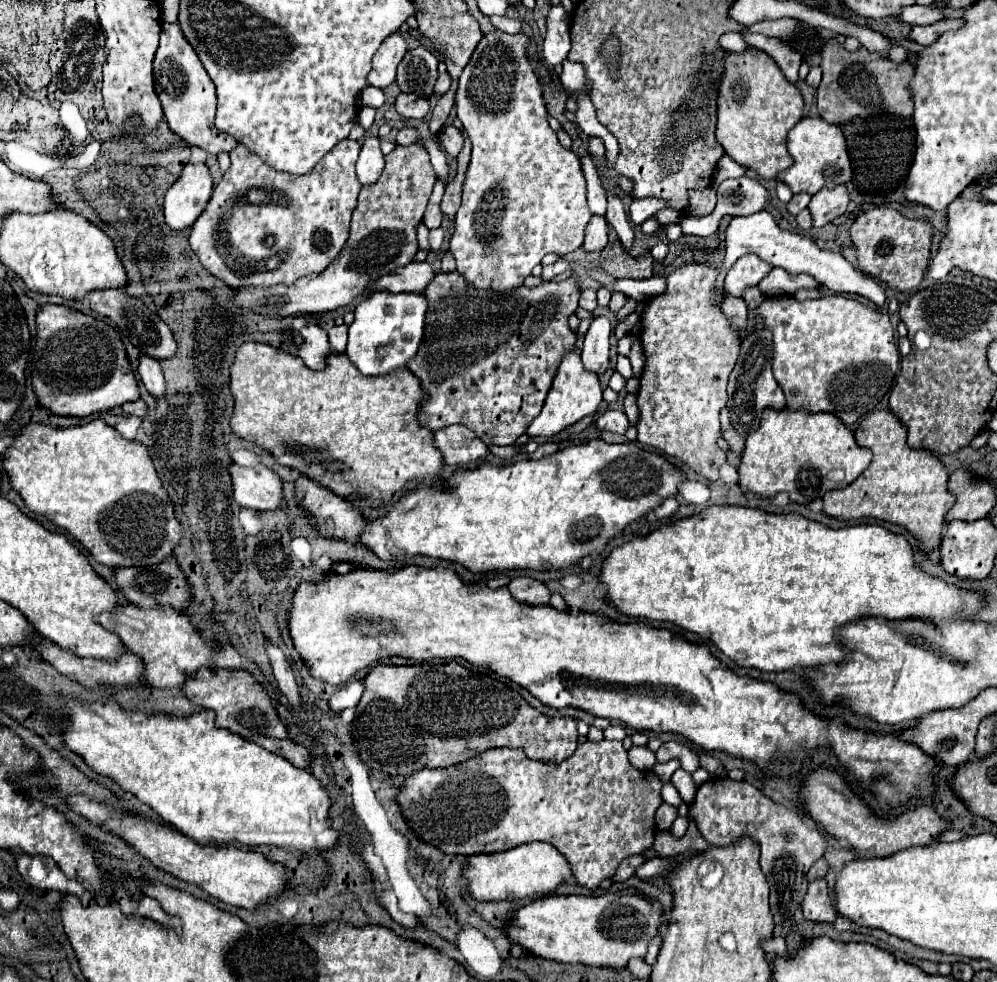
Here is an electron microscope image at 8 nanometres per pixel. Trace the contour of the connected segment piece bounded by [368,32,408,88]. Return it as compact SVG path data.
M398 32L388 36L372 60L372 72L368 74L368 82L376 88L386 88L396 82L396 68L404 52L408 52L406 38Z

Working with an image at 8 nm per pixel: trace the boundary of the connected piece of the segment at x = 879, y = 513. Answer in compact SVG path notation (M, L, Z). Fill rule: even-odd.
M890 408L870 412L854 436L860 446L872 450L872 462L850 486L824 494L824 512L838 520L868 516L900 524L910 530L920 542L920 548L930 554L932 548L940 546L944 516L956 502L956 496L952 496L948 488L948 470L942 460L928 450L912 450L906 444L906 434L904 424L894 418Z

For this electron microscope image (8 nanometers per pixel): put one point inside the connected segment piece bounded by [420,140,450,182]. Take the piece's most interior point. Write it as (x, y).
(437, 156)

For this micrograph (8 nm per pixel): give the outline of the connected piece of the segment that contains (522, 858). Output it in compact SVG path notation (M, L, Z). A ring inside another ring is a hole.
M530 842L524 846L516 846L506 852L496 854L476 854L468 858L468 870L464 874L470 894L480 902L490 900L508 900L518 902L524 898L534 898L536 894L552 894L558 886L572 878L572 868L556 848L544 842Z

